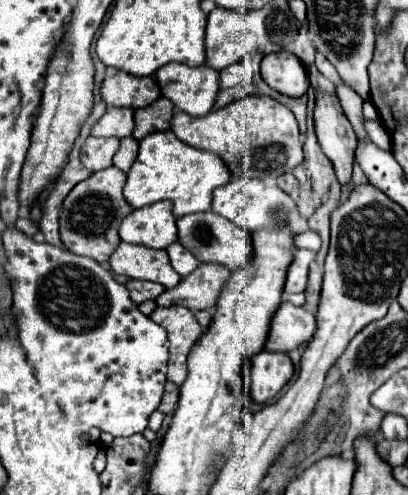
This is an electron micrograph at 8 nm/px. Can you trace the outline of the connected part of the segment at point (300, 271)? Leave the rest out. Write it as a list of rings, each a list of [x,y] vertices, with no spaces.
[[[295,249],[293,251],[293,261],[287,269],[287,277],[285,277],[285,285],[283,285],[285,293],[303,293],[305,291],[305,283],[307,283],[307,275],[309,275],[309,263],[313,259],[315,259],[313,251],[307,251],[307,249]]]

